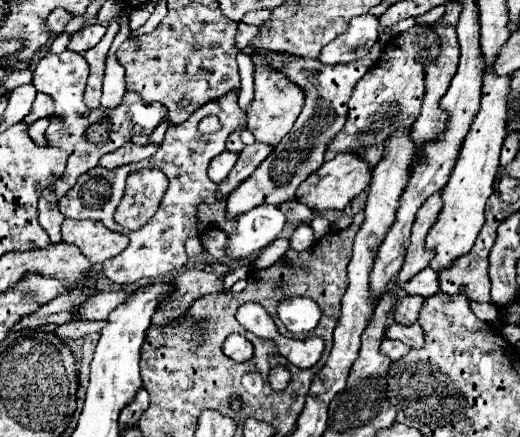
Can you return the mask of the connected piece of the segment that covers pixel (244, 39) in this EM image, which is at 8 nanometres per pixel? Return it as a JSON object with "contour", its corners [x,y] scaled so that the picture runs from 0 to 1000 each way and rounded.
{"contour":[[[462,55],[458,59],[458,78],[454,78],[454,110],[462,119],[477,119],[477,96],[496,78],[496,59],[481,59],[481,55]]]}

